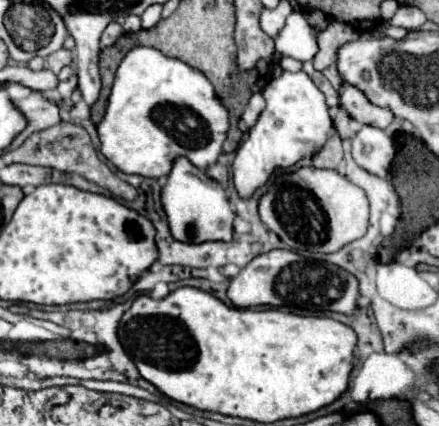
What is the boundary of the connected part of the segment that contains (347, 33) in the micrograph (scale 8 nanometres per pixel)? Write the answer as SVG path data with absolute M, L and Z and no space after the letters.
M332 20L328 24L326 30L316 34L316 42L318 42L318 54L314 56L314 68L316 70L324 70L328 66L332 66L336 62L336 50L340 46L344 46L344 42L352 42L356 40L360 34L358 30L354 30L352 26L348 26L346 22L340 20Z

